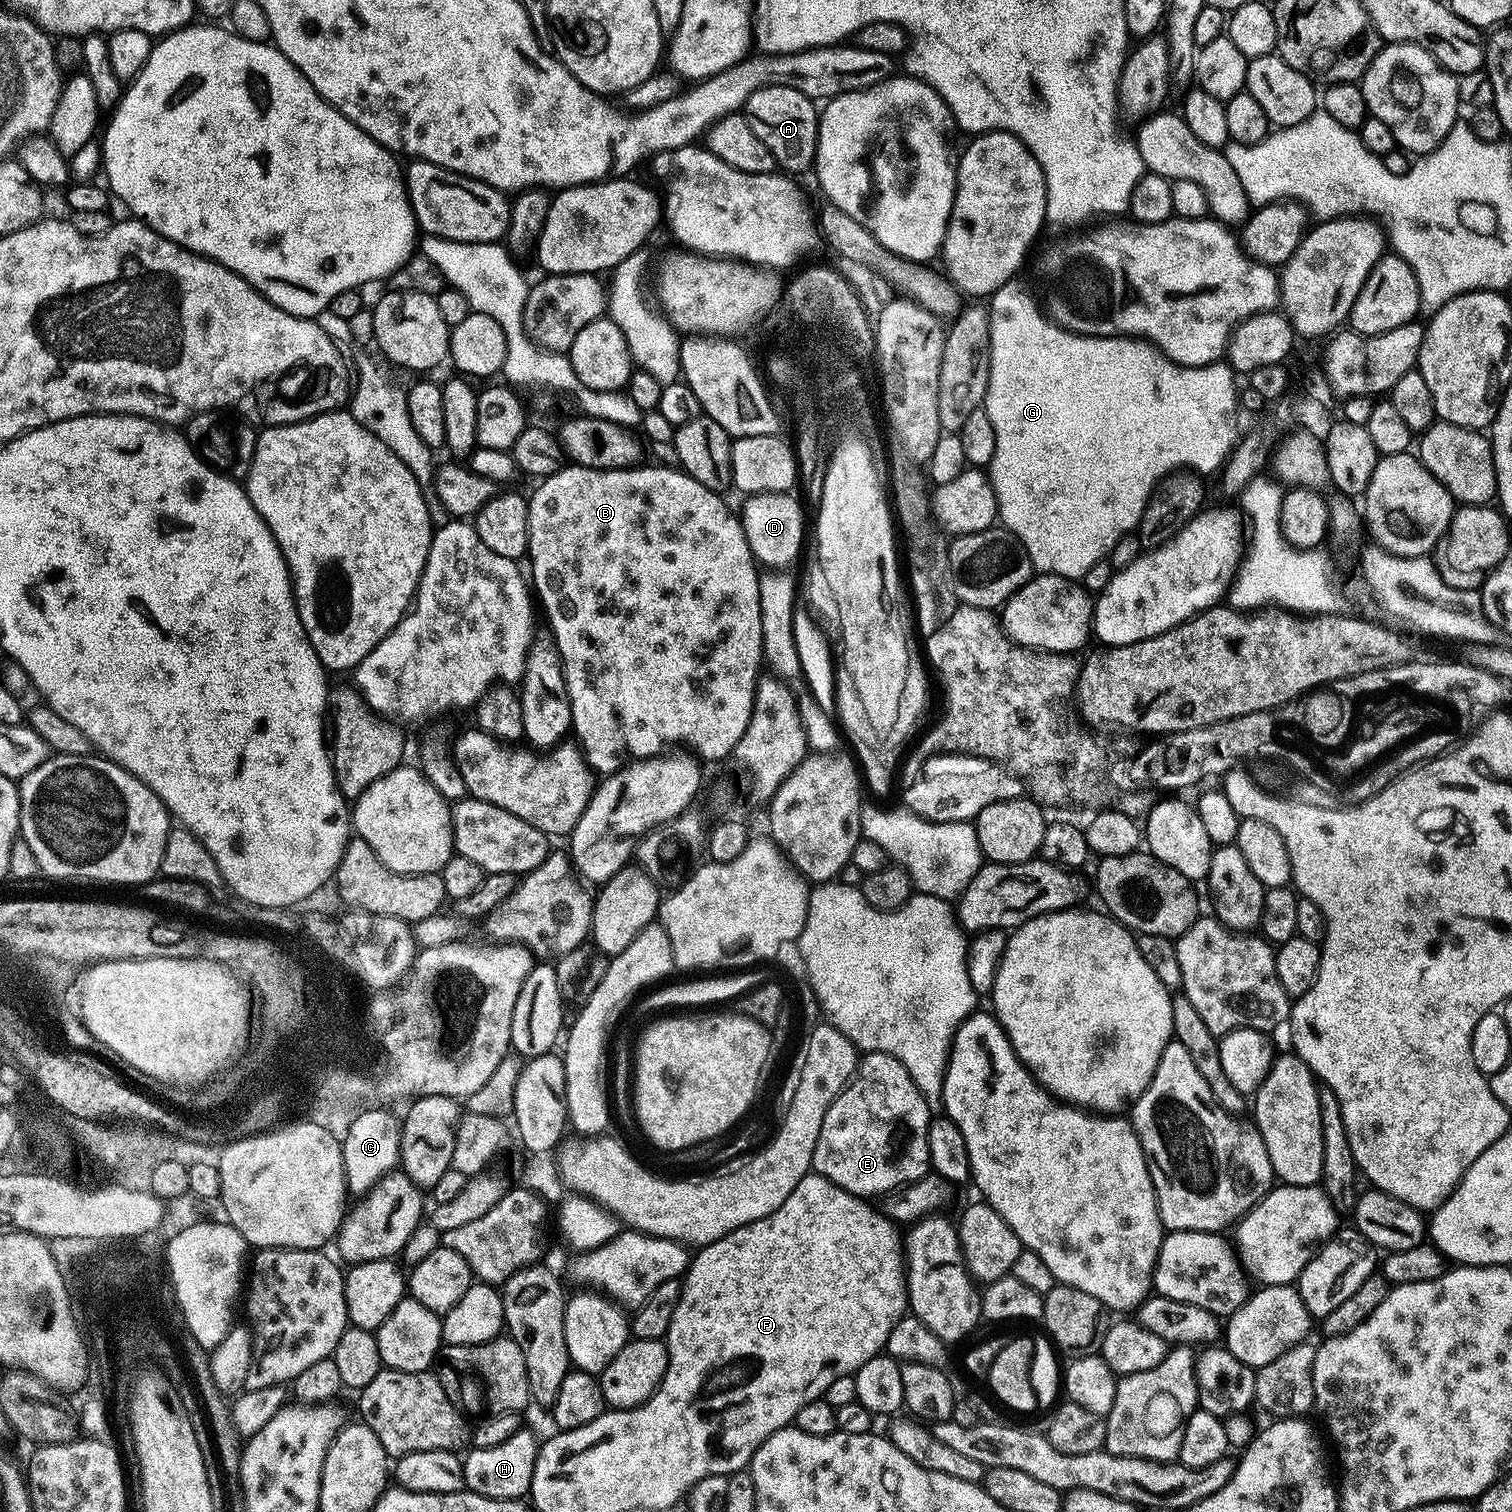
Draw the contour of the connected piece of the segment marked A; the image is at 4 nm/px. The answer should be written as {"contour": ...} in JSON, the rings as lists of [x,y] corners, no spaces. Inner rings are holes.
{"contour":[[[766,84],[748,95],[742,115],[750,122],[750,130],[766,142],[766,150],[774,154],[777,165],[785,173],[804,172],[807,168],[809,171],[813,167],[820,122],[817,105],[809,96],[790,86]]]}

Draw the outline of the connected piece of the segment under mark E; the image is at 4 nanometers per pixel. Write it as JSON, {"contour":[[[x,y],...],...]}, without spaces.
{"contour":[[[864,1052],[856,1074],[822,1118],[811,1171],[861,1198],[891,1192],[929,1175],[927,1132],[930,1113],[914,1078],[885,1052]]]}

